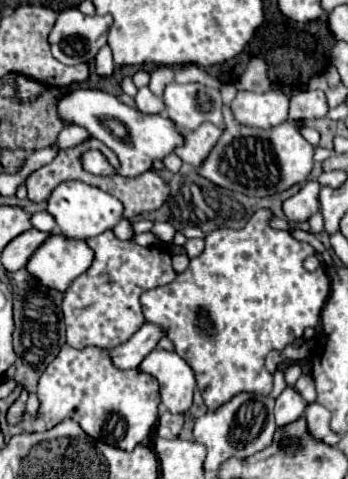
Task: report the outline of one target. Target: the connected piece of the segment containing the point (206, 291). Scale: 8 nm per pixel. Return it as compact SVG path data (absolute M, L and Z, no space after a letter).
M258 210L246 224L246 228L242 230L228 230L228 228L220 228L220 230L214 230L206 236L206 248L200 256L192 258L188 268L176 276L174 282L166 284L166 286L158 286L158 288L152 288L148 292L144 292L140 296L140 302L142 302L142 308L144 308L144 318L146 322L152 322L152 324L158 324L162 328L166 328L170 332L170 340L176 344L176 354L180 358L186 360L186 364L194 370L196 374L196 382L198 382L198 388L202 392L202 398L208 406L208 410L214 410L218 406L222 406L226 400L230 400L230 396L236 396L238 392L258 392L258 394L268 394L272 390L272 374L264 368L264 358L270 350L282 350L284 346L292 344L294 340L302 338L304 336L304 330L310 328L310 326L318 326L320 322L320 312L328 300L328 294L330 294L330 278L322 268L314 270L314 272L308 272L302 262L306 256L314 254L316 250L308 244L308 242L298 242L290 236L288 230L274 230L268 226L268 218L272 216L270 210Z

